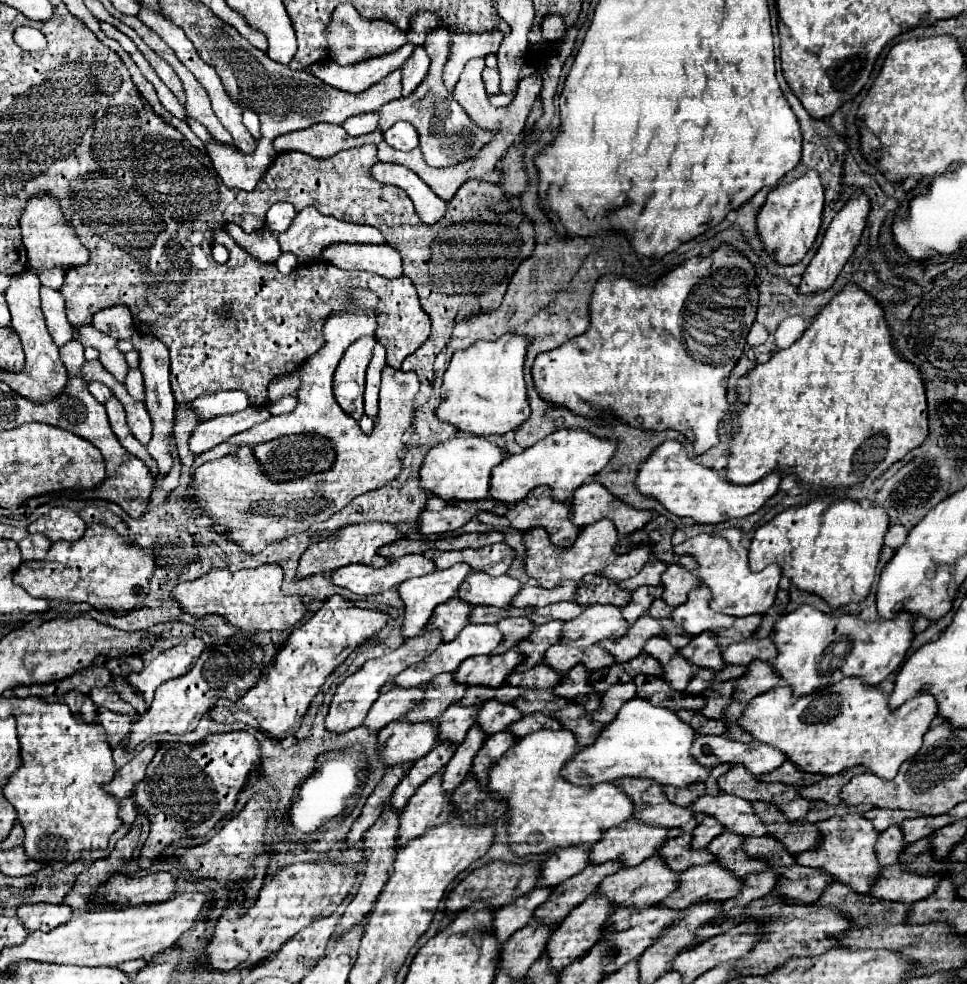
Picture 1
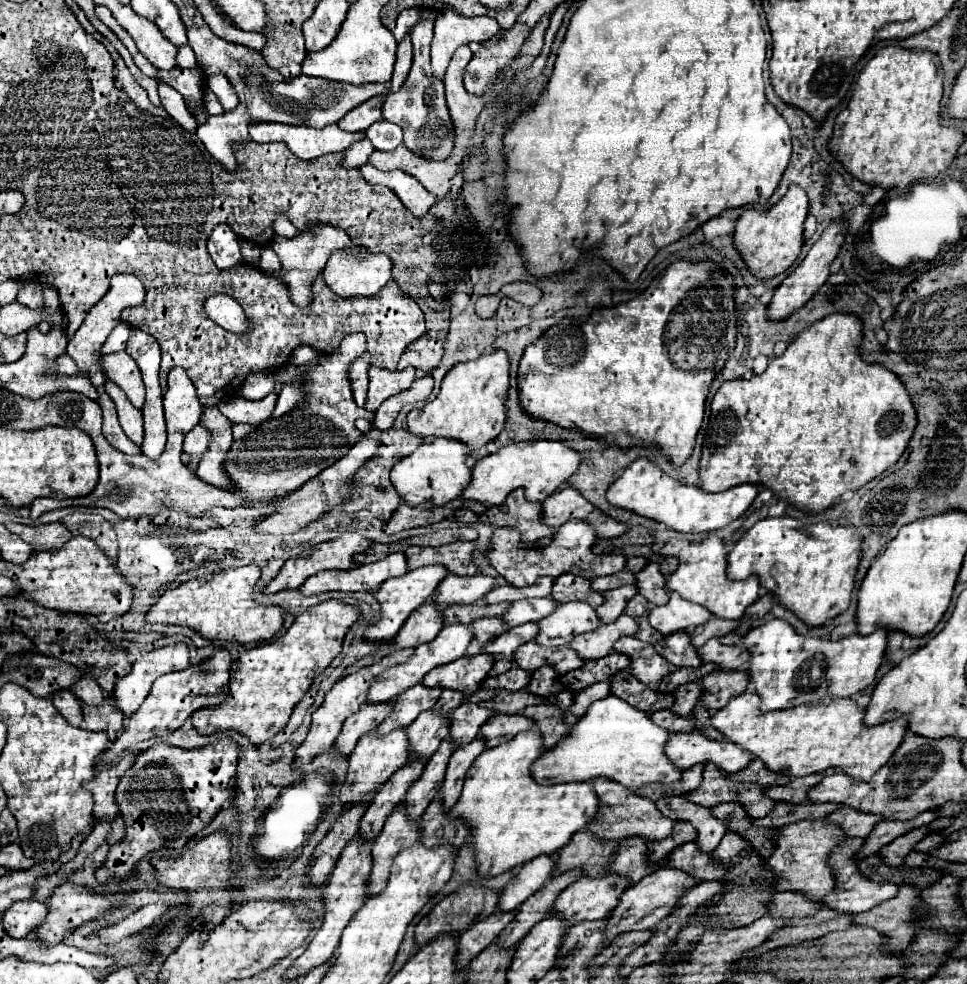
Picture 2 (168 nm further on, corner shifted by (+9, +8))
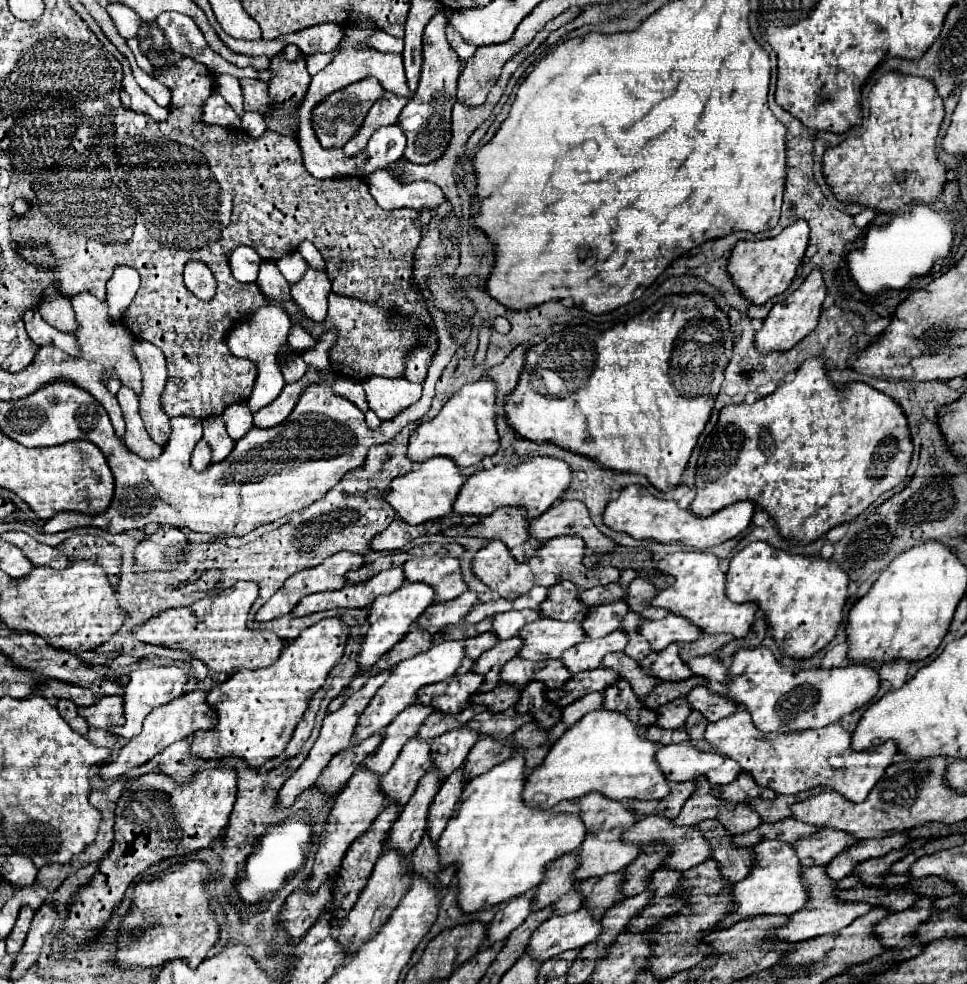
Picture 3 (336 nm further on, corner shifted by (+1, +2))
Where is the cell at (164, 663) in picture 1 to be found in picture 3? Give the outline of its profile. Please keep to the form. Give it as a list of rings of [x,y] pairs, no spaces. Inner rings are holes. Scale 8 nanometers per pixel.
[[[152,666],[152,668],[144,668],[144,670],[136,670],[130,674],[130,682],[124,688],[124,714],[126,714],[126,724],[120,728],[112,728],[110,732],[130,740],[134,738],[140,728],[144,718],[152,712],[152,708],[168,704],[170,700],[174,700],[176,696],[180,696],[184,692],[184,684],[188,682],[188,674],[184,668],[178,666]]]

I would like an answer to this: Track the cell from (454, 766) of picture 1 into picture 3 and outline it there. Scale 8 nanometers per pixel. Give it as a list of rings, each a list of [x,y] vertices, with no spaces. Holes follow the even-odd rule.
[[[430,768],[430,772],[426,772],[426,776],[420,780],[416,792],[404,806],[398,820],[394,822],[388,836],[388,844],[394,844],[394,848],[402,848],[402,852],[414,852],[418,840],[422,840],[422,832],[426,832],[428,810],[440,786],[442,780],[438,768]]]

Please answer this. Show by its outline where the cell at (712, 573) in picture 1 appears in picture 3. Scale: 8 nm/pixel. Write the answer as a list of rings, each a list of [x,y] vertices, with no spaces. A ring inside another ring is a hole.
[[[674,552],[660,560],[658,570],[664,574],[672,574],[676,582],[660,592],[652,602],[660,608],[668,608],[670,612],[678,612],[686,616],[690,622],[698,624],[708,634],[732,634],[736,638],[744,638],[756,618],[758,604],[746,602],[736,604],[726,596],[726,572],[720,568],[720,558],[712,552]]]

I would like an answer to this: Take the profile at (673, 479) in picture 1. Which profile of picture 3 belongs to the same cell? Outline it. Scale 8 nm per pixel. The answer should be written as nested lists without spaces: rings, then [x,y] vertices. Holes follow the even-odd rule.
[[[632,484],[632,486],[626,486],[620,492],[620,496],[606,506],[604,522],[612,530],[626,532],[634,538],[652,538],[658,542],[680,542],[686,546],[694,546],[698,550],[706,550],[744,532],[752,520],[752,514],[754,514],[754,504],[744,500],[744,502],[726,506],[720,512],[714,512],[712,516],[696,516],[692,510],[680,508],[676,500],[656,498],[644,486]]]

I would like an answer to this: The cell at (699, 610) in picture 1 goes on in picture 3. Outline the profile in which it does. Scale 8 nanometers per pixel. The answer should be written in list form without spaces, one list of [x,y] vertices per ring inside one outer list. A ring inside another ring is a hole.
[[[670,612],[662,620],[644,620],[642,622],[642,636],[646,636],[646,640],[650,640],[650,646],[654,650],[662,650],[672,642],[678,642],[678,644],[694,642],[702,634],[704,634],[702,628],[698,628],[688,618],[678,616],[674,612]]]

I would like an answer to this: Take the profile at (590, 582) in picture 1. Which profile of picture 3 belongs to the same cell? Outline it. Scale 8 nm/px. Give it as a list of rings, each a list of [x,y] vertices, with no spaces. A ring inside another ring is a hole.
[[[558,582],[548,588],[550,596],[540,604],[542,616],[556,620],[578,620],[582,622],[588,616],[588,606],[578,600],[578,588],[570,582]]]

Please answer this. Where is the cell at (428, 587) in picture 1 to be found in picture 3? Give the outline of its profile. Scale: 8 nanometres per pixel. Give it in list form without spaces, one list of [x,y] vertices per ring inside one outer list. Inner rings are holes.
[[[406,582],[402,588],[398,588],[392,594],[386,596],[378,596],[374,600],[374,604],[370,606],[370,630],[362,642],[362,650],[358,656],[358,664],[362,670],[374,666],[378,662],[380,656],[384,656],[386,652],[390,652],[390,648],[394,644],[398,644],[410,630],[410,626],[418,620],[418,616],[432,604],[434,600],[434,588],[430,588],[428,584],[422,582]]]

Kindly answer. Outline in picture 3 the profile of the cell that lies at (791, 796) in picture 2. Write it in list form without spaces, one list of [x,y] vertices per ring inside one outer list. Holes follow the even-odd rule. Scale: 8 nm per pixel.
[[[776,796],[774,800],[754,798],[754,800],[750,800],[750,806],[762,816],[764,822],[776,822],[776,820],[792,816],[790,806],[794,802],[796,802],[796,796]]]

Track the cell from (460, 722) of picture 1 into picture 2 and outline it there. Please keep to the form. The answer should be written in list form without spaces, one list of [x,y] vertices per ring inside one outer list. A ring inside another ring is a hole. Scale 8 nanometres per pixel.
[[[434,710],[422,712],[406,730],[408,744],[410,744],[408,748],[410,760],[412,758],[428,760],[436,752],[440,742],[448,738],[448,730],[450,730],[448,720],[442,718],[438,712]]]

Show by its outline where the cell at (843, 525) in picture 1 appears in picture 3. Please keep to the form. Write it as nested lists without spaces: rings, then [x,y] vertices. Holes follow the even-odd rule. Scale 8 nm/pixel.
[[[752,542],[740,550],[726,572],[726,594],[732,602],[758,602],[778,646],[794,658],[810,658],[838,632],[848,598],[848,574],[832,558],[798,556],[768,542]]]

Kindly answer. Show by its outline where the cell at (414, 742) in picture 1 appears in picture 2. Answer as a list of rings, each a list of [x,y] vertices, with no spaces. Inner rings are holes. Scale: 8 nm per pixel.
[[[394,730],[392,734],[386,734],[382,738],[376,738],[374,734],[366,734],[358,740],[356,748],[352,750],[352,754],[348,756],[348,774],[346,774],[346,782],[342,784],[340,792],[342,792],[342,800],[340,804],[344,808],[350,808],[354,804],[360,804],[364,798],[368,798],[370,794],[374,794],[380,784],[388,782],[388,778],[400,770],[406,762],[408,762],[408,738],[406,738],[406,730]]]

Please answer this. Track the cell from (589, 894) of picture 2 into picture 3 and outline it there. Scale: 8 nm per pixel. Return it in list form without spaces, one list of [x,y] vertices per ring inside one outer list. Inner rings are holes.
[[[580,908],[570,914],[552,914],[534,932],[528,944],[528,952],[542,956],[542,962],[562,954],[570,948],[584,948],[602,934],[602,922],[592,918],[588,908]]]

